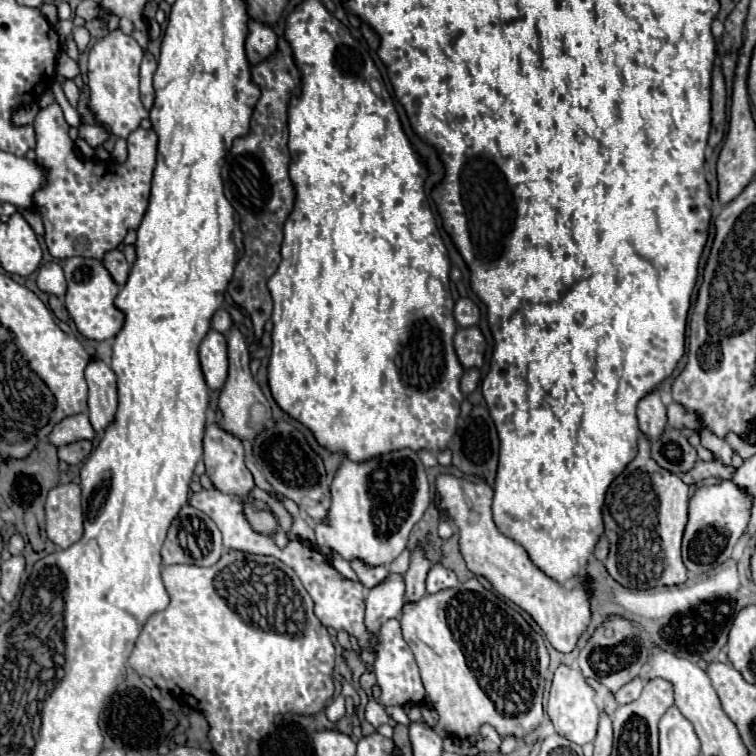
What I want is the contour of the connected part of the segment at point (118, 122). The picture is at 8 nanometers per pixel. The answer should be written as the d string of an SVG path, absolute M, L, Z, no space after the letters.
M121 29L111 31L107 37L99 39L89 53L89 89L91 89L91 109L97 115L97 121L121 139L125 139L131 131L139 127L143 119L147 119L147 109L139 99L139 65L145 51L139 43L123 35Z

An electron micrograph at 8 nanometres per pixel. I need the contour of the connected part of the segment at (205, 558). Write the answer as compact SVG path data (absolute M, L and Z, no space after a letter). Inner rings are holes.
M185 505L179 515L173 519L167 539L161 549L163 565L173 565L173 563L189 563L189 565L201 565L201 567L211 567L219 561L223 553L223 543L221 543L221 531L217 529L215 521L201 513L199 509L193 509L191 505Z

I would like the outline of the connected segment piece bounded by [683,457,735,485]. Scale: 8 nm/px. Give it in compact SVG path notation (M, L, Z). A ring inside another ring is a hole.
M715 457L713 461L703 461L703 459L697 459L693 469L689 473L685 473L683 481L689 485L689 483L699 483L699 481L705 481L709 477L715 477L715 475L721 475L719 471L735 471L733 465L725 465L719 457Z

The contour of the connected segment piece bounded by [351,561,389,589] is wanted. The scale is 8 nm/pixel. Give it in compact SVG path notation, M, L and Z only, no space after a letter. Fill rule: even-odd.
M351 561L351 567L355 569L355 573L359 575L359 581L367 587L373 589L373 585L379 585L381 581L385 581L385 577L389 575L387 567L367 567L361 561Z

